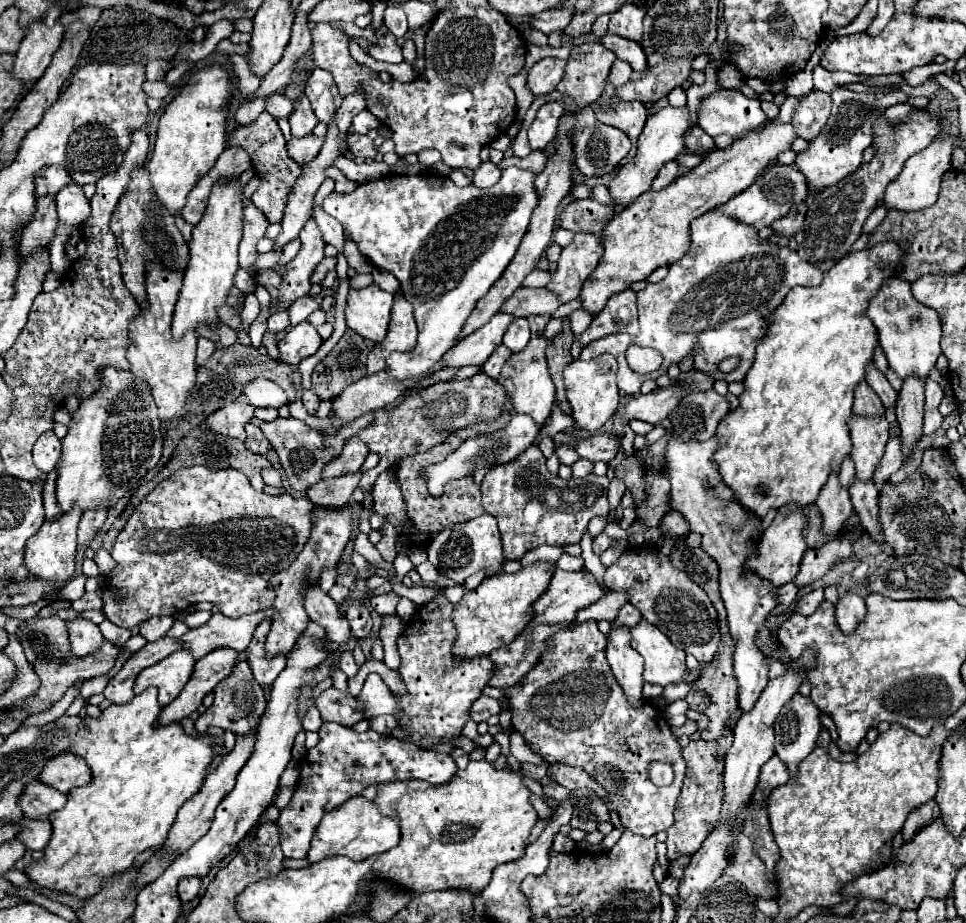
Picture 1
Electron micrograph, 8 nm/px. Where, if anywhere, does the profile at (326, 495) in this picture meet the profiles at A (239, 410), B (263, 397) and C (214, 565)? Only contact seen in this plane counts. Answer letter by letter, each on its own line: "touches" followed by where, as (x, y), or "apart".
A: apart
B: apart
C: touches (309, 501)

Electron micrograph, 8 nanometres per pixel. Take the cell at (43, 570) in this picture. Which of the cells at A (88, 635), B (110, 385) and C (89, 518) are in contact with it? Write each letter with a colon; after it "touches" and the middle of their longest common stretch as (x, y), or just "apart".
A: apart
B: touches (70, 509)
C: touches (77, 529)

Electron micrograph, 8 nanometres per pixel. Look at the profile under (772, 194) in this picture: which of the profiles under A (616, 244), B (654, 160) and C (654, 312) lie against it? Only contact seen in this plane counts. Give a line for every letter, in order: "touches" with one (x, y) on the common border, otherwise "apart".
A: touches (739, 192)
B: apart
C: touches (736, 219)

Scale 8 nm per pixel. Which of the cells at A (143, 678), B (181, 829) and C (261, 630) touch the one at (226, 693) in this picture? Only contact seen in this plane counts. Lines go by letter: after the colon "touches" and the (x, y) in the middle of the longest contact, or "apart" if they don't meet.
A: apart
B: touches (245, 734)
C: touches (253, 674)

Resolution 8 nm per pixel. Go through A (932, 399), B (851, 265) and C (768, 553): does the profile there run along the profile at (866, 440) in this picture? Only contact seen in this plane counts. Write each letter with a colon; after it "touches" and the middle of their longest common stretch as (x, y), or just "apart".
A: apart
B: touches (849, 434)
C: apart

